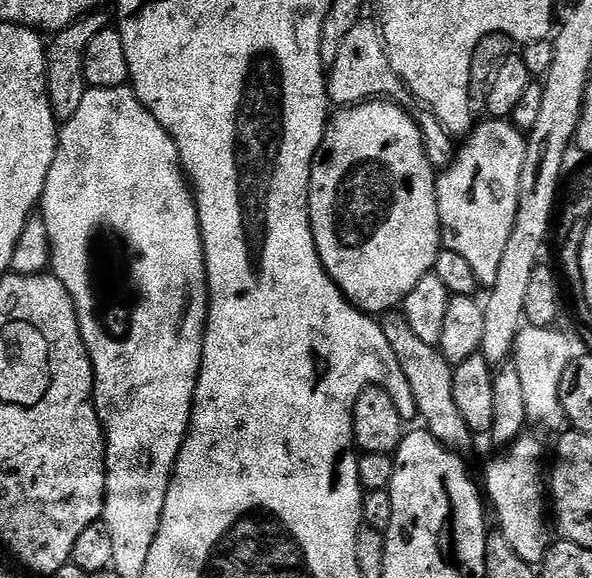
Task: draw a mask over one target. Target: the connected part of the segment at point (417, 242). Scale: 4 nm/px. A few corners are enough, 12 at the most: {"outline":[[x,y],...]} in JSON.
{"outline":[[339,110],[308,218],[344,297],[403,306],[442,248],[409,110]]}

